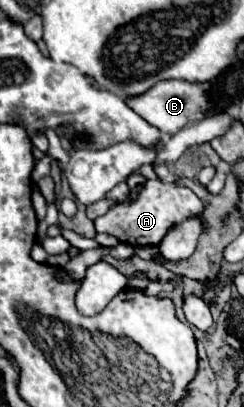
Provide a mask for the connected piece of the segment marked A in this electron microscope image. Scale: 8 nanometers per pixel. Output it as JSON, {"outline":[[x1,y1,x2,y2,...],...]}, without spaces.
{"outline":[[155,178,155,180,145,182,145,186,135,202,113,206,107,214,99,216,95,220,95,230,111,234,123,244,157,246,171,226,185,220,187,216,201,214,201,212,203,212,203,202,195,196,195,192,191,188,179,186,175,182,161,182]]}

